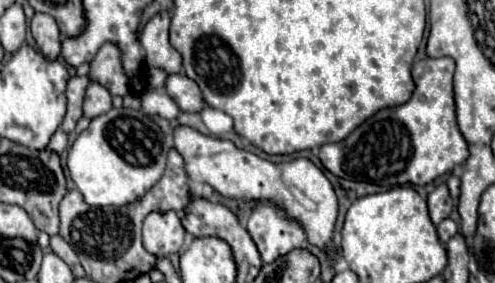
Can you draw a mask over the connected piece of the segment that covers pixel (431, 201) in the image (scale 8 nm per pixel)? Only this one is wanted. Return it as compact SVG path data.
M439 185L435 187L429 197L427 197L427 205L429 205L429 217L435 225L439 225L443 219L447 219L453 211L453 199L449 195L447 185Z

